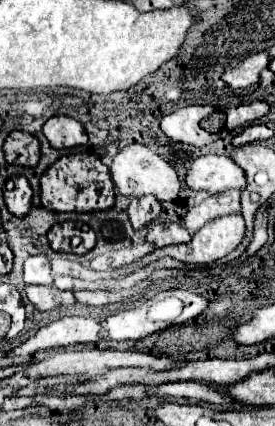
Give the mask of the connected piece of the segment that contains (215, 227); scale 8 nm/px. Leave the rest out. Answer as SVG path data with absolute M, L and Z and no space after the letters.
M240 213L218 217L212 223L204 225L200 231L196 231L190 243L156 249L144 259L132 263L132 267L140 269L168 255L182 263L192 263L192 265L214 263L216 259L222 259L224 255L234 251L240 245L242 237L244 237L244 219Z

